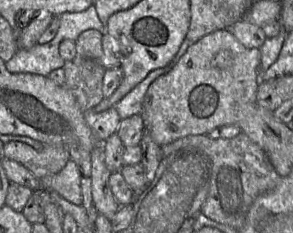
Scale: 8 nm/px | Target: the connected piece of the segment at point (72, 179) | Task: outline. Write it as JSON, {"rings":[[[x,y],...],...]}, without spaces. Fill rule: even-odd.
{"rings":[[[69,159],[58,173],[40,179],[41,188],[55,192],[67,201],[82,205],[81,174],[76,163]]]}

